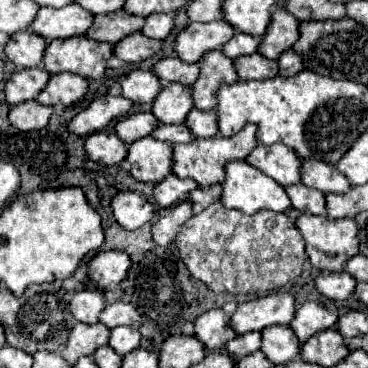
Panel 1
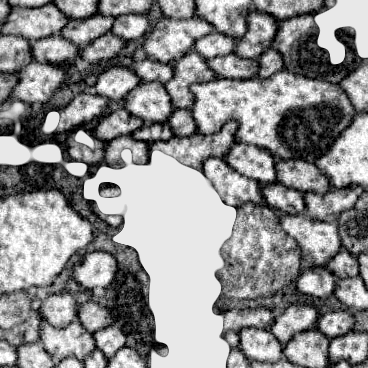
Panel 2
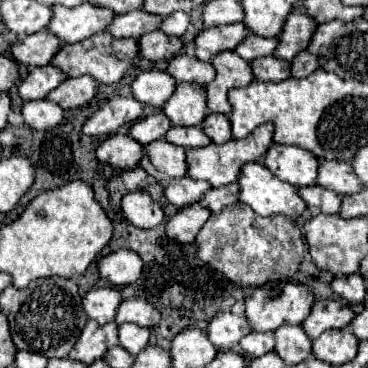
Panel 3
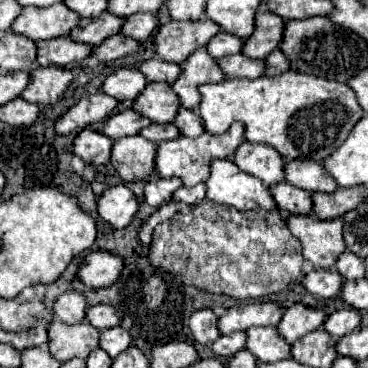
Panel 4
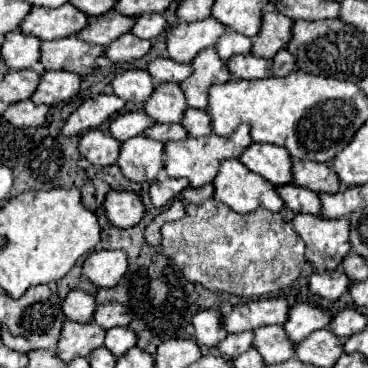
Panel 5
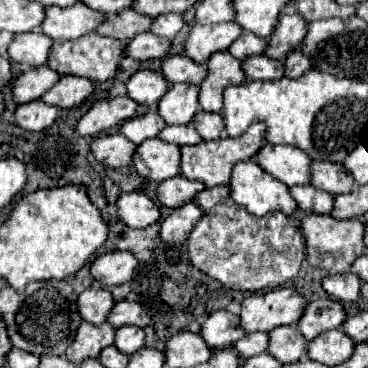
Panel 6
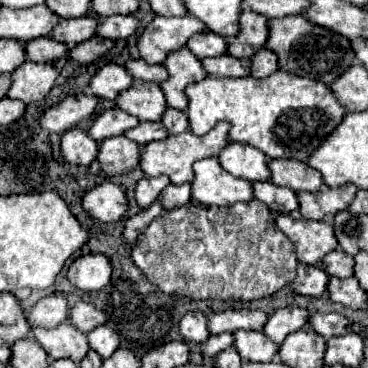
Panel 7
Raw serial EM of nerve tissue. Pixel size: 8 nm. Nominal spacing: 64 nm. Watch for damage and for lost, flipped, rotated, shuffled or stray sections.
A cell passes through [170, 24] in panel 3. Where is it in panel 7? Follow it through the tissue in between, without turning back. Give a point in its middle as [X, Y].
[113, 27]

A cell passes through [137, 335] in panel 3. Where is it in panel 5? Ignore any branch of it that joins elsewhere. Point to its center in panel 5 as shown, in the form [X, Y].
[124, 338]

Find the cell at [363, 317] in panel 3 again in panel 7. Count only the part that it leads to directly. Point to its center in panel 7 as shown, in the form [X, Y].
[329, 325]

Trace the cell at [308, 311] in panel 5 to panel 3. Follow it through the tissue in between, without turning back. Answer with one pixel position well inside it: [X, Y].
[326, 314]

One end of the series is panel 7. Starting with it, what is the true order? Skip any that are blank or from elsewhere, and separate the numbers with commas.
7, 2, 4, 5, 1, 6, 3

